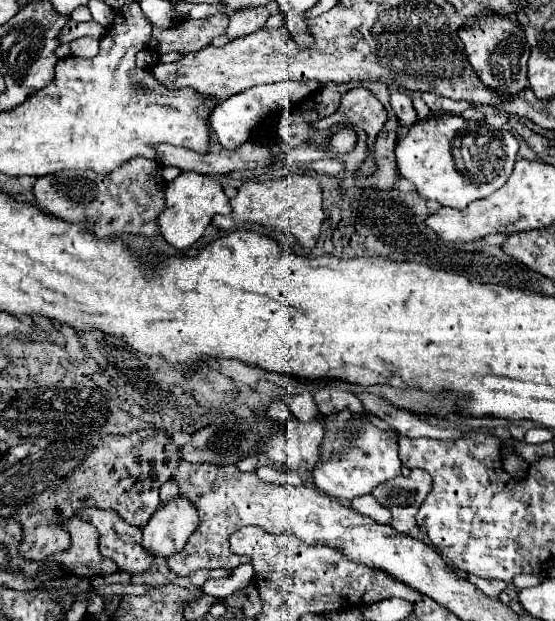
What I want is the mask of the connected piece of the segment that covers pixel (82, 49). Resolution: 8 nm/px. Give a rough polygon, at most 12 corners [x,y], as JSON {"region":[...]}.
{"region":[[79,37],[69,43],[71,55],[95,57],[99,41]]}

